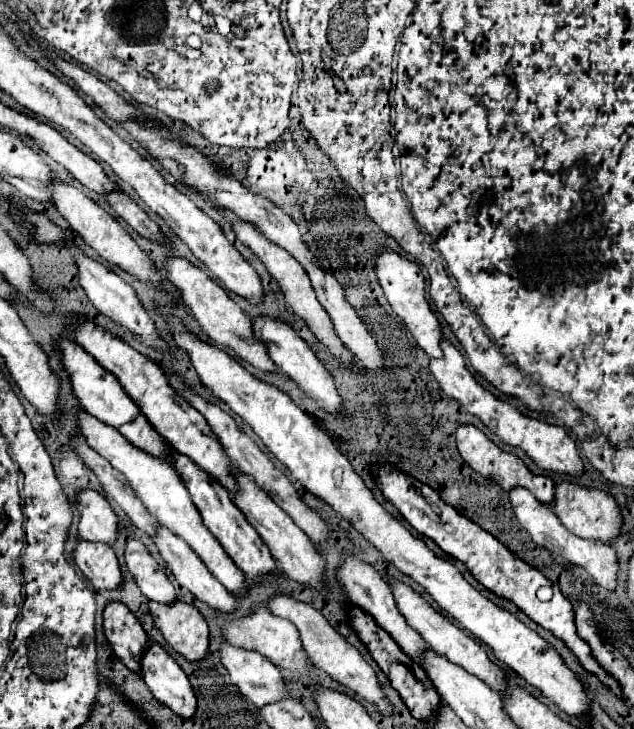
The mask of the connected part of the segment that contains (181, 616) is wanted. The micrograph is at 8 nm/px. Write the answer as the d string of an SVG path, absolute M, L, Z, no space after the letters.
M151 601L149 611L153 615L155 627L163 633L165 641L179 655L183 655L187 661L201 661L207 655L207 651L209 651L209 629L207 629L207 621L197 611L197 607L181 603L181 601L177 601L173 607L171 605L157 605L155 601Z

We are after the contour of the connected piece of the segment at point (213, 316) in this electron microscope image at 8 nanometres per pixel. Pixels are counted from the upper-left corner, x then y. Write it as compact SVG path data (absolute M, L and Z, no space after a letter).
M169 257L165 263L165 271L169 275L169 281L181 289L183 301L189 305L189 309L191 309L193 317L199 321L201 329L213 341L217 341L225 347L231 347L237 357L241 357L243 361L247 361L249 365L253 365L259 371L279 373L279 367L273 363L273 359L267 353L267 345L253 335L253 321L237 307L237 303L225 293L225 289L219 287L203 269L193 267L187 259Z

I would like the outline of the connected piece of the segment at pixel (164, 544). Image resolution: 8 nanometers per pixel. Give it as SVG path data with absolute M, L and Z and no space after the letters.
M159 527L157 529L157 535L153 537L163 561L167 563L167 567L171 569L171 573L175 575L175 579L179 581L181 587L189 589L199 601L207 603L211 609L219 611L219 613L233 613L237 609L237 601L235 597L209 573L209 569L205 567L205 563L189 549L189 545L185 545L185 541L181 541L181 537L169 533L165 527Z

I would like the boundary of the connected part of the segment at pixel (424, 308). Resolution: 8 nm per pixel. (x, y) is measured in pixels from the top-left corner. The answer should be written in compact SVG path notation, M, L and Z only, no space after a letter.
M385 249L377 255L375 271L377 271L379 283L385 291L387 301L391 303L393 311L403 319L405 327L411 331L417 345L427 353L427 357L439 359L443 355L443 351L441 351L443 333L441 333L441 325L439 325L437 317L433 315L433 311L431 311L431 307L425 299L425 279L423 279L423 273L421 273L419 265L401 257L401 255L397 255L397 253L393 253L393 251L389 251L389 249Z

